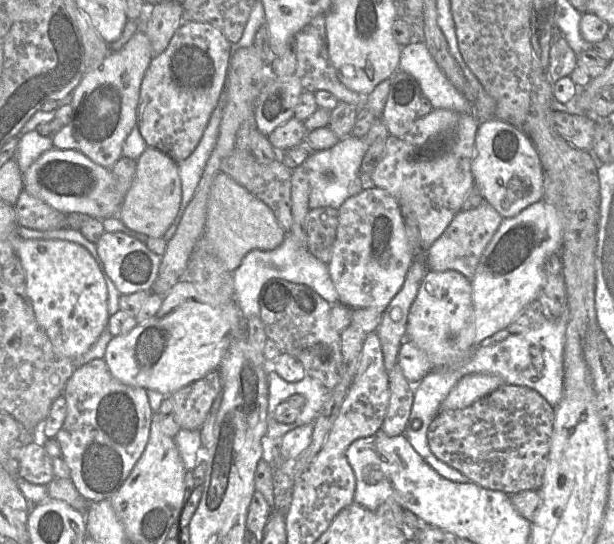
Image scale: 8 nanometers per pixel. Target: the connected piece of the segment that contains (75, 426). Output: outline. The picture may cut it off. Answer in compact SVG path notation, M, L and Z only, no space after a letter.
M95 358L75 367L64 397L66 417L55 438L70 470L70 480L89 502L110 499L146 447L153 418L147 390L122 383L111 374L104 358Z

